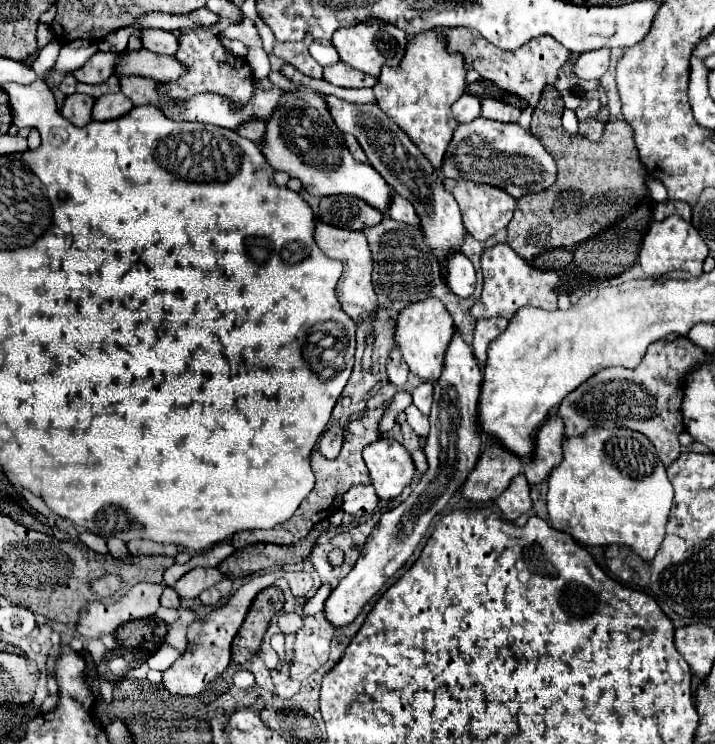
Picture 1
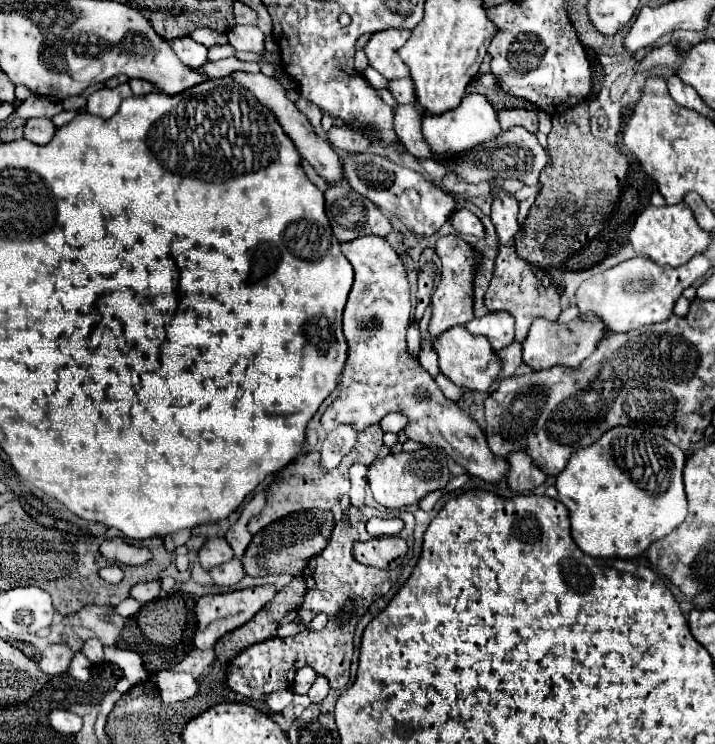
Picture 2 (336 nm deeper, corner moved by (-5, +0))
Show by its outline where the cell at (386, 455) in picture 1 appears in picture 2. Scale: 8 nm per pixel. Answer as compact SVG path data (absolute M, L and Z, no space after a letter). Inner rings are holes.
M423 447L413 453L405 453L405 451L391 453L385 459L375 461L367 471L367 479L377 503L381 503L385 509L401 509L419 503L431 491L445 489L451 479L451 473L447 467L445 453Z

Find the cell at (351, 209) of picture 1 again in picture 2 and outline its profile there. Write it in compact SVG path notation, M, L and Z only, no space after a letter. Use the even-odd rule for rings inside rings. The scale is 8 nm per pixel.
M337 183L327 189L325 209L339 241L353 241L363 235L385 237L391 231L391 223L379 207L353 191L349 183Z

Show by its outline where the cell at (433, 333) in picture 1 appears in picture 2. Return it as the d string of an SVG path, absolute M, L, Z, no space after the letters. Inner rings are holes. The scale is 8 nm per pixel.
M453 327L447 333L443 333L439 339L435 339L435 351L439 355L441 373L447 375L453 383L461 385L463 389L489 391L489 387L493 385L503 367L497 353L493 353L489 339L481 335L471 335L465 327Z

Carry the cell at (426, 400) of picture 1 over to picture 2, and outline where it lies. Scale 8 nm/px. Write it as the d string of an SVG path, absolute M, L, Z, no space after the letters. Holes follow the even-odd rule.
M443 373L437 375L437 385L439 385L439 389L443 391L443 395L445 395L447 399L451 399L451 401L459 401L461 395L463 395L463 389L461 389L459 385L455 385L453 381L449 381Z

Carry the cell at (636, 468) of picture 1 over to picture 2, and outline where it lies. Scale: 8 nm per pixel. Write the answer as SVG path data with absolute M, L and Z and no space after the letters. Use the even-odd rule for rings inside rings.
M613 427L593 445L579 449L557 477L559 501L571 513L571 535L579 549L595 559L633 559L653 541L669 535L687 517L683 491L685 453L663 435L647 433L637 427Z

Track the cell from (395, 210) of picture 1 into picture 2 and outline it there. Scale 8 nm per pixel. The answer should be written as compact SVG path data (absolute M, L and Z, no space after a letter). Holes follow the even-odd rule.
M469 209L455 211L451 215L451 223L457 229L457 233L461 233L461 235L475 235L477 239L485 239L485 227L483 227L483 223Z

